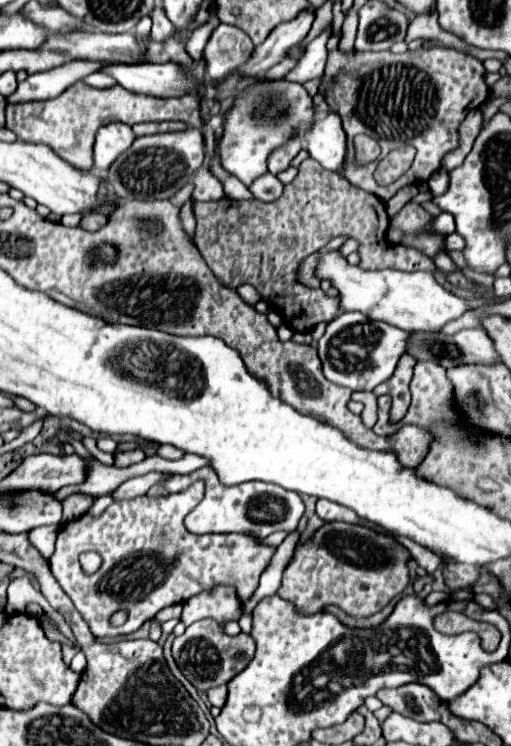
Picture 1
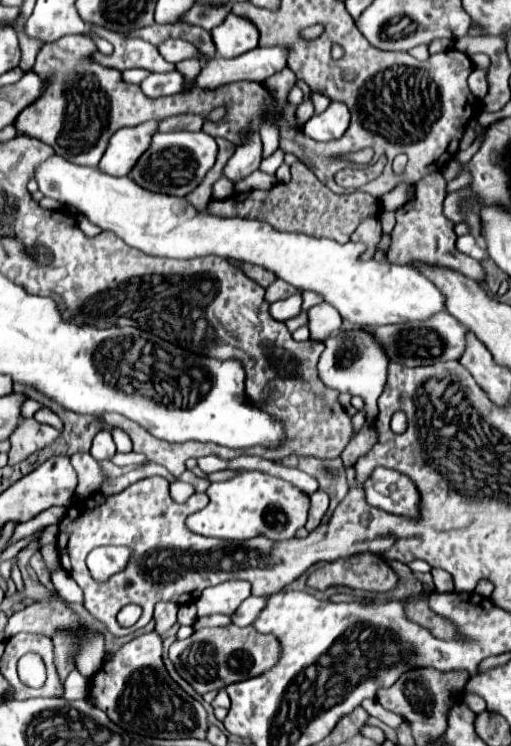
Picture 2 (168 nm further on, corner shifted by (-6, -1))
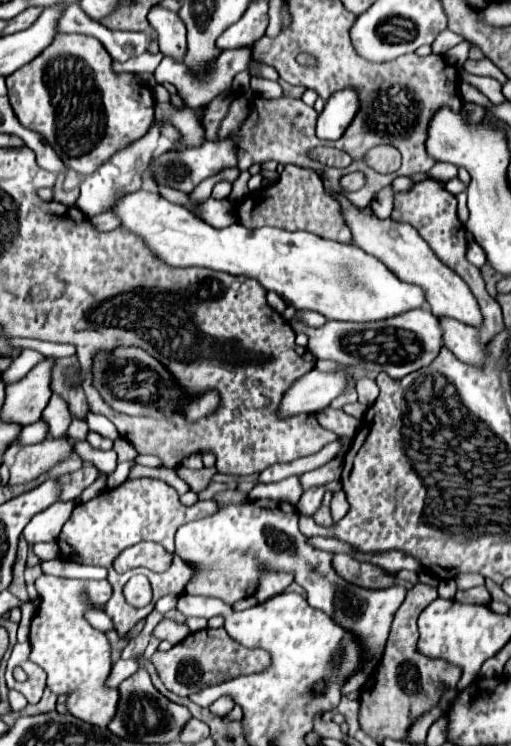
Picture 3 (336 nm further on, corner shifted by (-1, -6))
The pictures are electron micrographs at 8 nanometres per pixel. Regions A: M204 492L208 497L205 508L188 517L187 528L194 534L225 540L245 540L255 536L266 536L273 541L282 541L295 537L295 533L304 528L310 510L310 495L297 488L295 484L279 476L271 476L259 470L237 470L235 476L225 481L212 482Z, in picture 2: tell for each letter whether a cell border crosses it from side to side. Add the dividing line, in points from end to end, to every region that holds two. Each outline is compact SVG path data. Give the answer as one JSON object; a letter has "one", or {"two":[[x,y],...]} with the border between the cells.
{"A":"one"}

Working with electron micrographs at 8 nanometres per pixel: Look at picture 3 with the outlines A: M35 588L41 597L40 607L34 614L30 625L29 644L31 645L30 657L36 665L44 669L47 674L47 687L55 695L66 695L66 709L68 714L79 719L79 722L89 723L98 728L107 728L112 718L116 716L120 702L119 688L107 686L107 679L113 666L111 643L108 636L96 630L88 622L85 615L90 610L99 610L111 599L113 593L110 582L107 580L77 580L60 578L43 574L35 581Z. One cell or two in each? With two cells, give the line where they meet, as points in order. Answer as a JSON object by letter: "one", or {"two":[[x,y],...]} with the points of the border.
{"A":"one"}

